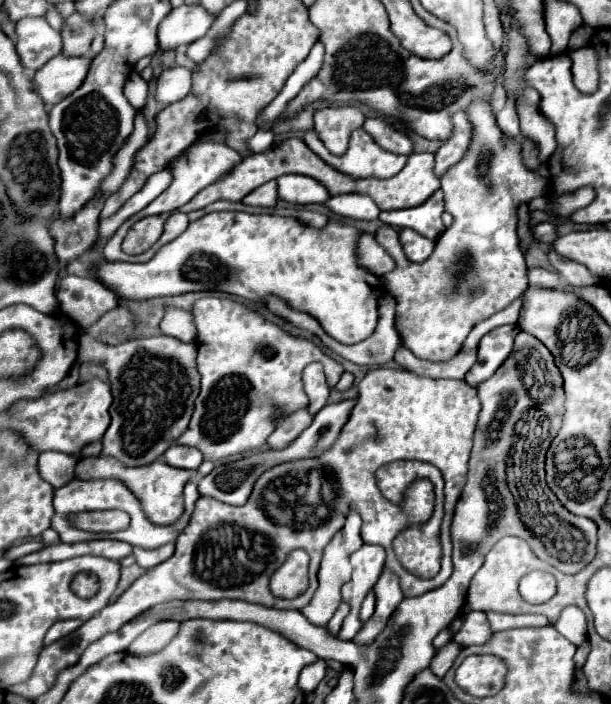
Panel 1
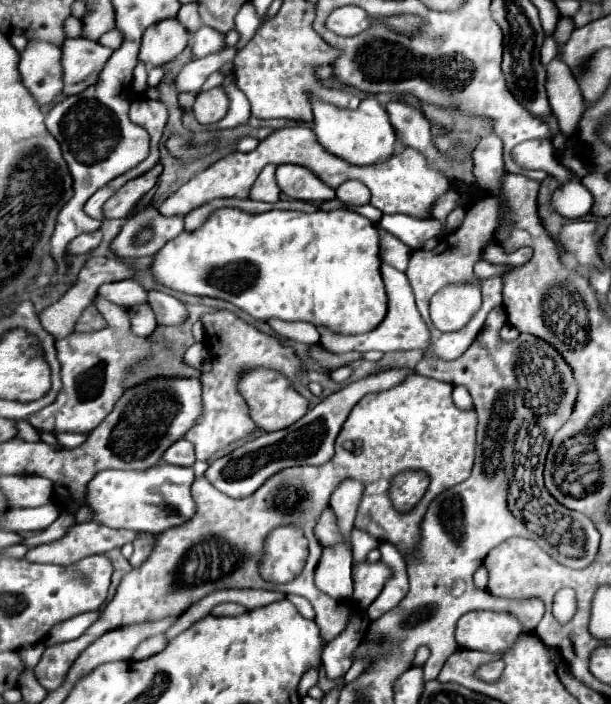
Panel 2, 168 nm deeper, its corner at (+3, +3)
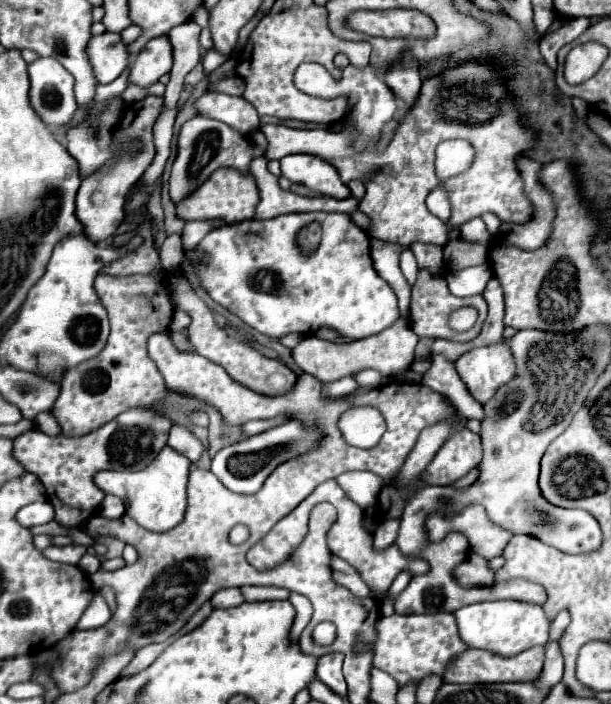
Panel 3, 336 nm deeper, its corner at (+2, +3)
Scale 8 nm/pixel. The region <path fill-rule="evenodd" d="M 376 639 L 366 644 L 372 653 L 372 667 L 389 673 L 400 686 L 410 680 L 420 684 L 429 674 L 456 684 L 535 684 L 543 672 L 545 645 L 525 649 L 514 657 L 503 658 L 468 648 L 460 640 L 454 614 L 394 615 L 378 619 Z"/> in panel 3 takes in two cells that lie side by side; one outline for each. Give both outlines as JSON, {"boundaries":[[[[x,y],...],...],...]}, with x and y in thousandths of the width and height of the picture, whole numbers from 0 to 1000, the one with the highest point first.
{"boundaries":[[[[743,872],[645,874],[619,879],[615,908],[599,915],[599,926],[609,928],[609,947],[637,956],[655,974],[671,966],[687,972],[702,957],[725,960],[730,946],[766,918],[753,909]]],[[[892,916],[859,922],[841,933],[823,935],[794,926],[764,920],[763,925],[753,926],[745,935],[732,943],[725,955],[723,964],[732,970],[746,972],[876,972],[889,955]]]]}

